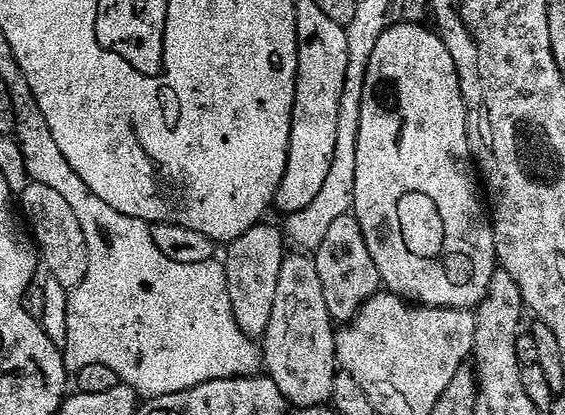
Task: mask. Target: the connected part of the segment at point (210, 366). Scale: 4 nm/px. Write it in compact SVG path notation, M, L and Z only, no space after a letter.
M83 186L76 188L60 188L62 198L70 209L71 215L76 215L75 223L78 225L78 232L82 235L82 242L89 251L88 269L85 270L84 281L78 290L74 290L68 302L68 312L70 319L67 322L67 339L65 360L70 370L74 374L80 374L83 368L109 368L117 376L119 383L126 388L132 388L140 398L155 398L166 394L178 394L179 392L190 391L206 383L215 380L235 380L237 378L252 378L257 375L256 371L262 368L262 348L253 337L246 335L238 326L234 318L234 310L230 302L228 293L228 283L224 273L223 263L219 259L213 258L206 262L170 262L164 255L155 250L149 250L150 241L145 235L146 225L142 220L129 220L127 216L118 214L102 198L98 198L90 189Z

